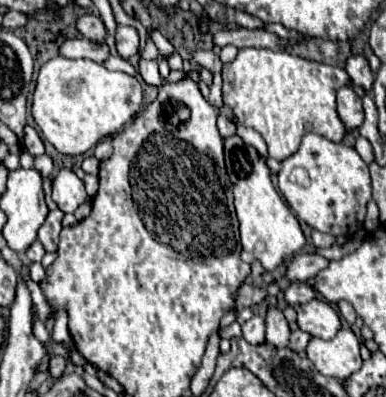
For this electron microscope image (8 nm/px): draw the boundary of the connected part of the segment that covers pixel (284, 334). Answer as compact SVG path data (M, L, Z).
M269 305L265 325L267 325L267 343L271 343L275 347L289 345L289 323L281 309L277 309L275 305Z

